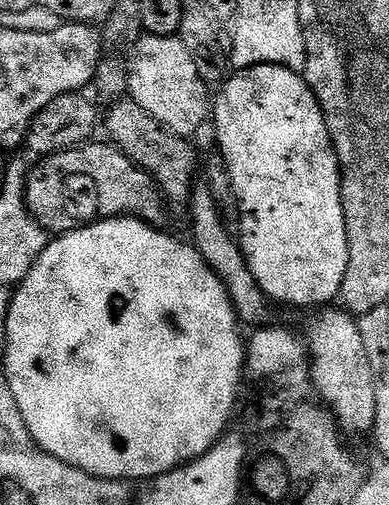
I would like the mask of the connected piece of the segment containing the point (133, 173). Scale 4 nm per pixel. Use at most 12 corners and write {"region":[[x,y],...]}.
{"region":[[109,143],[75,145],[26,174],[50,235],[109,217],[161,226],[160,194]]}

